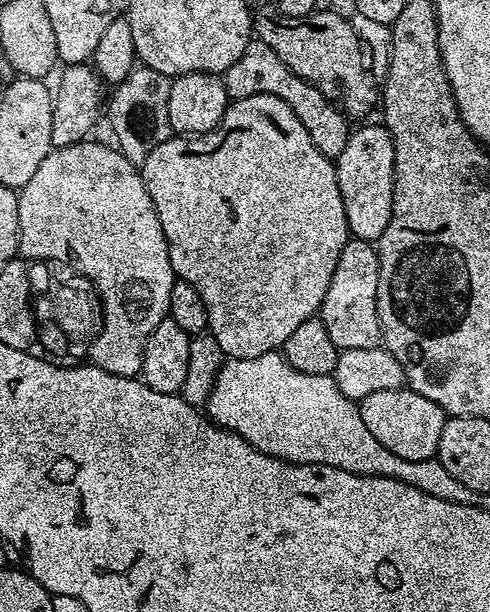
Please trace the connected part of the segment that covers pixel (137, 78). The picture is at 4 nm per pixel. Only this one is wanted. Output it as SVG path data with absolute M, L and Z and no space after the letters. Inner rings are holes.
M141 66L116 85L107 102L107 120L123 157L135 167L142 167L145 158L162 142L171 139L169 122L169 90L172 79L152 68Z

